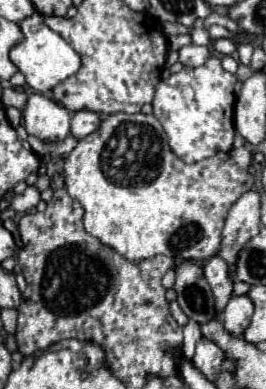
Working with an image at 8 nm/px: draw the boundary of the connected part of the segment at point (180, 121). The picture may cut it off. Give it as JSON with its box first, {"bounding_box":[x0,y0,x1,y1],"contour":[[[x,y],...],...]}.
{"bounding_box":[153,56,237,164],"contour":[[[211,56],[203,66],[183,68],[181,72],[171,74],[167,80],[161,80],[157,84],[153,98],[153,116],[165,128],[171,150],[185,164],[195,164],[217,152],[229,152],[233,148],[235,84],[237,74],[223,70],[221,58],[217,56]]]}

